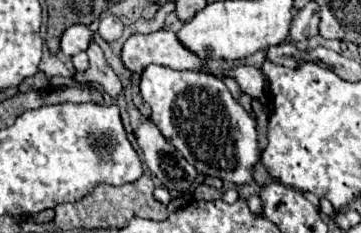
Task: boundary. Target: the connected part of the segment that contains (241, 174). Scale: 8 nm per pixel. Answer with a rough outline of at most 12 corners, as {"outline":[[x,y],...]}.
{"outline":[[149,65],[149,119],[197,173],[253,181],[257,123],[219,77]]}

